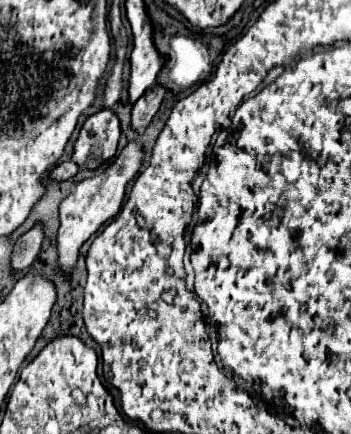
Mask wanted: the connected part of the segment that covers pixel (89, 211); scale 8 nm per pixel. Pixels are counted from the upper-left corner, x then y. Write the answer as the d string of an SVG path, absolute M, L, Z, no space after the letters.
M137 143L127 145L113 159L113 163L107 167L107 171L103 171L103 173L99 173L99 175L95 175L91 179L85 179L81 183L77 183L75 189L73 189L73 193L63 199L63 203L59 207L59 229L57 229L57 241L55 241L55 245L57 245L57 265L59 265L59 271L65 277L69 277L73 273L73 267L77 263L81 245L93 233L97 233L103 223L107 223L109 219L113 219L119 213L123 197L125 197L125 187L137 175L139 167L141 167L141 159L143 159L141 147Z

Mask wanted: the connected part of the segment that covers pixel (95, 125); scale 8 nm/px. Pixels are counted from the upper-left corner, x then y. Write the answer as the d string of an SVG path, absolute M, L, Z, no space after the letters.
M101 109L99 113L91 115L81 127L71 161L81 169L95 171L101 163L109 161L115 155L119 135L121 127L117 115L109 109Z

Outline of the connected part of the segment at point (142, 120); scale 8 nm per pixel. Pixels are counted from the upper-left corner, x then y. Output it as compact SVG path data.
M155 85L133 105L133 109L131 109L131 129L133 131L143 133L147 129L153 115L157 113L163 97L165 97L165 89L161 85Z

